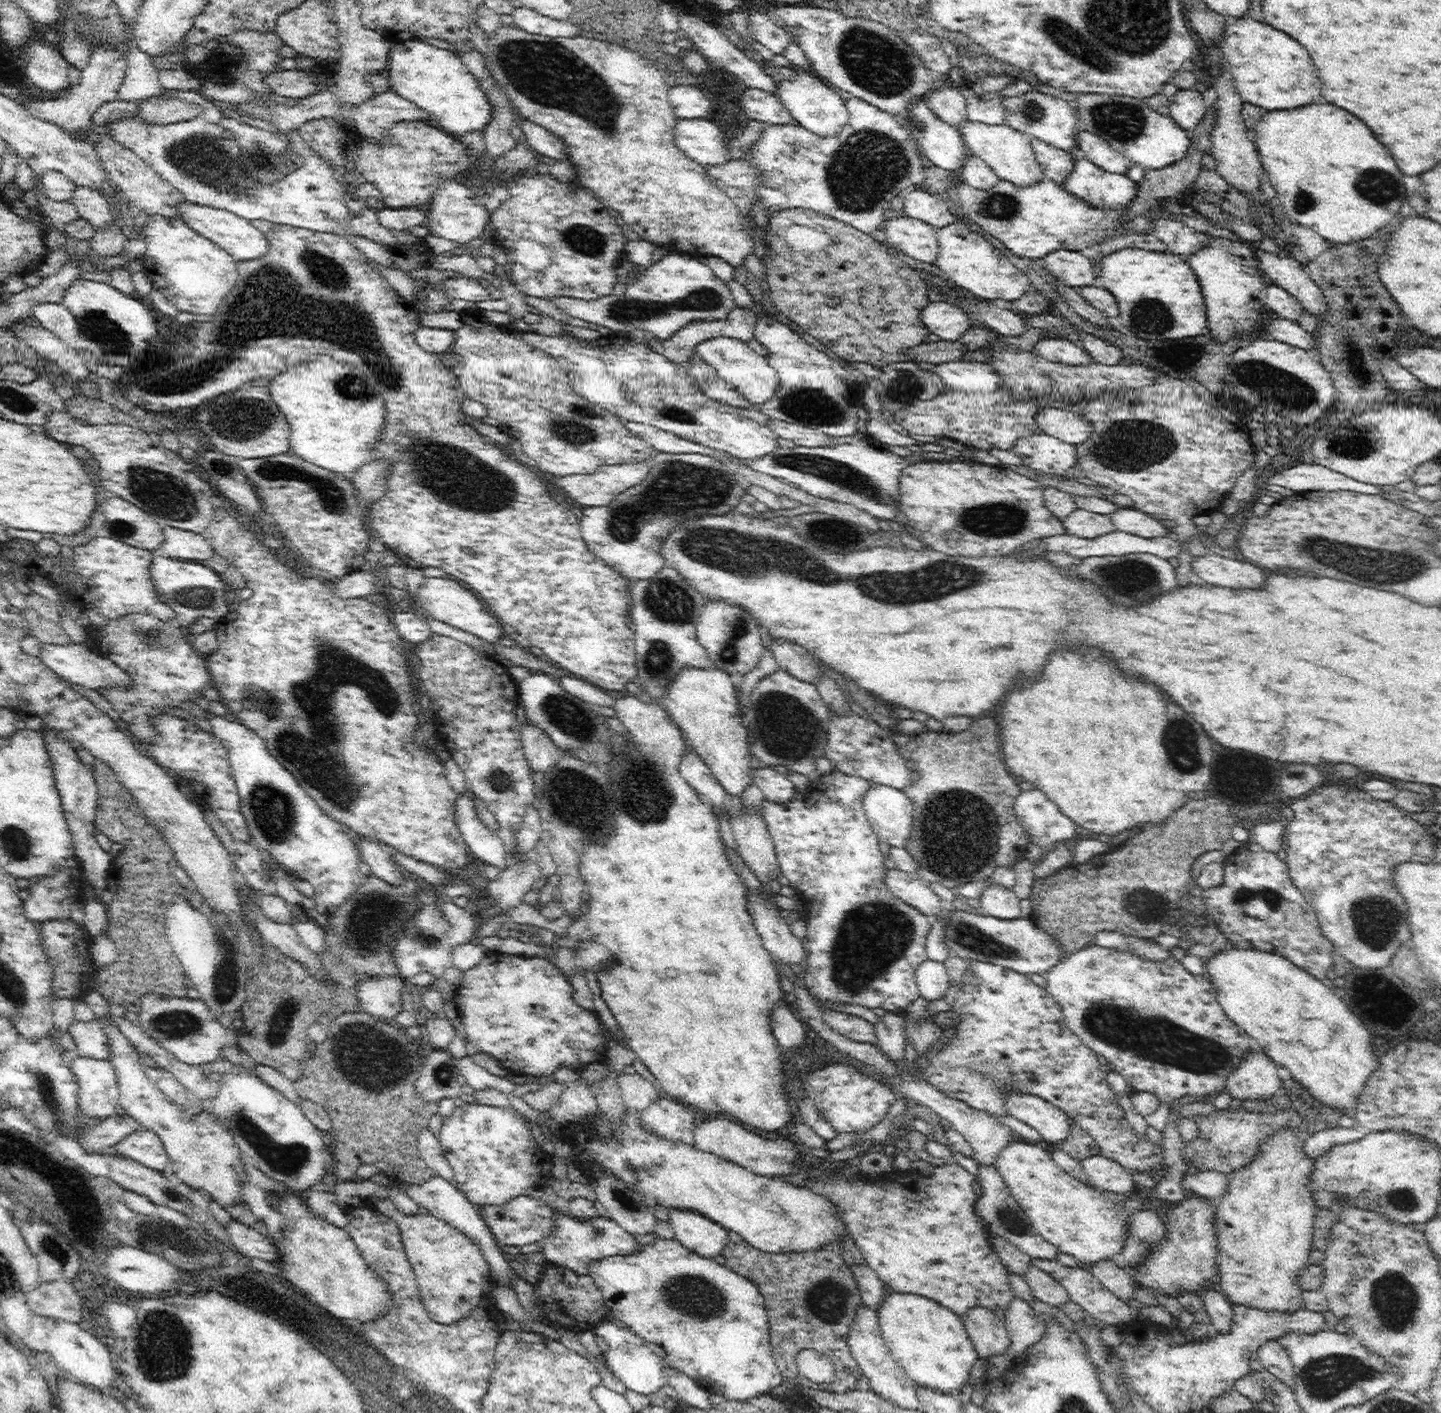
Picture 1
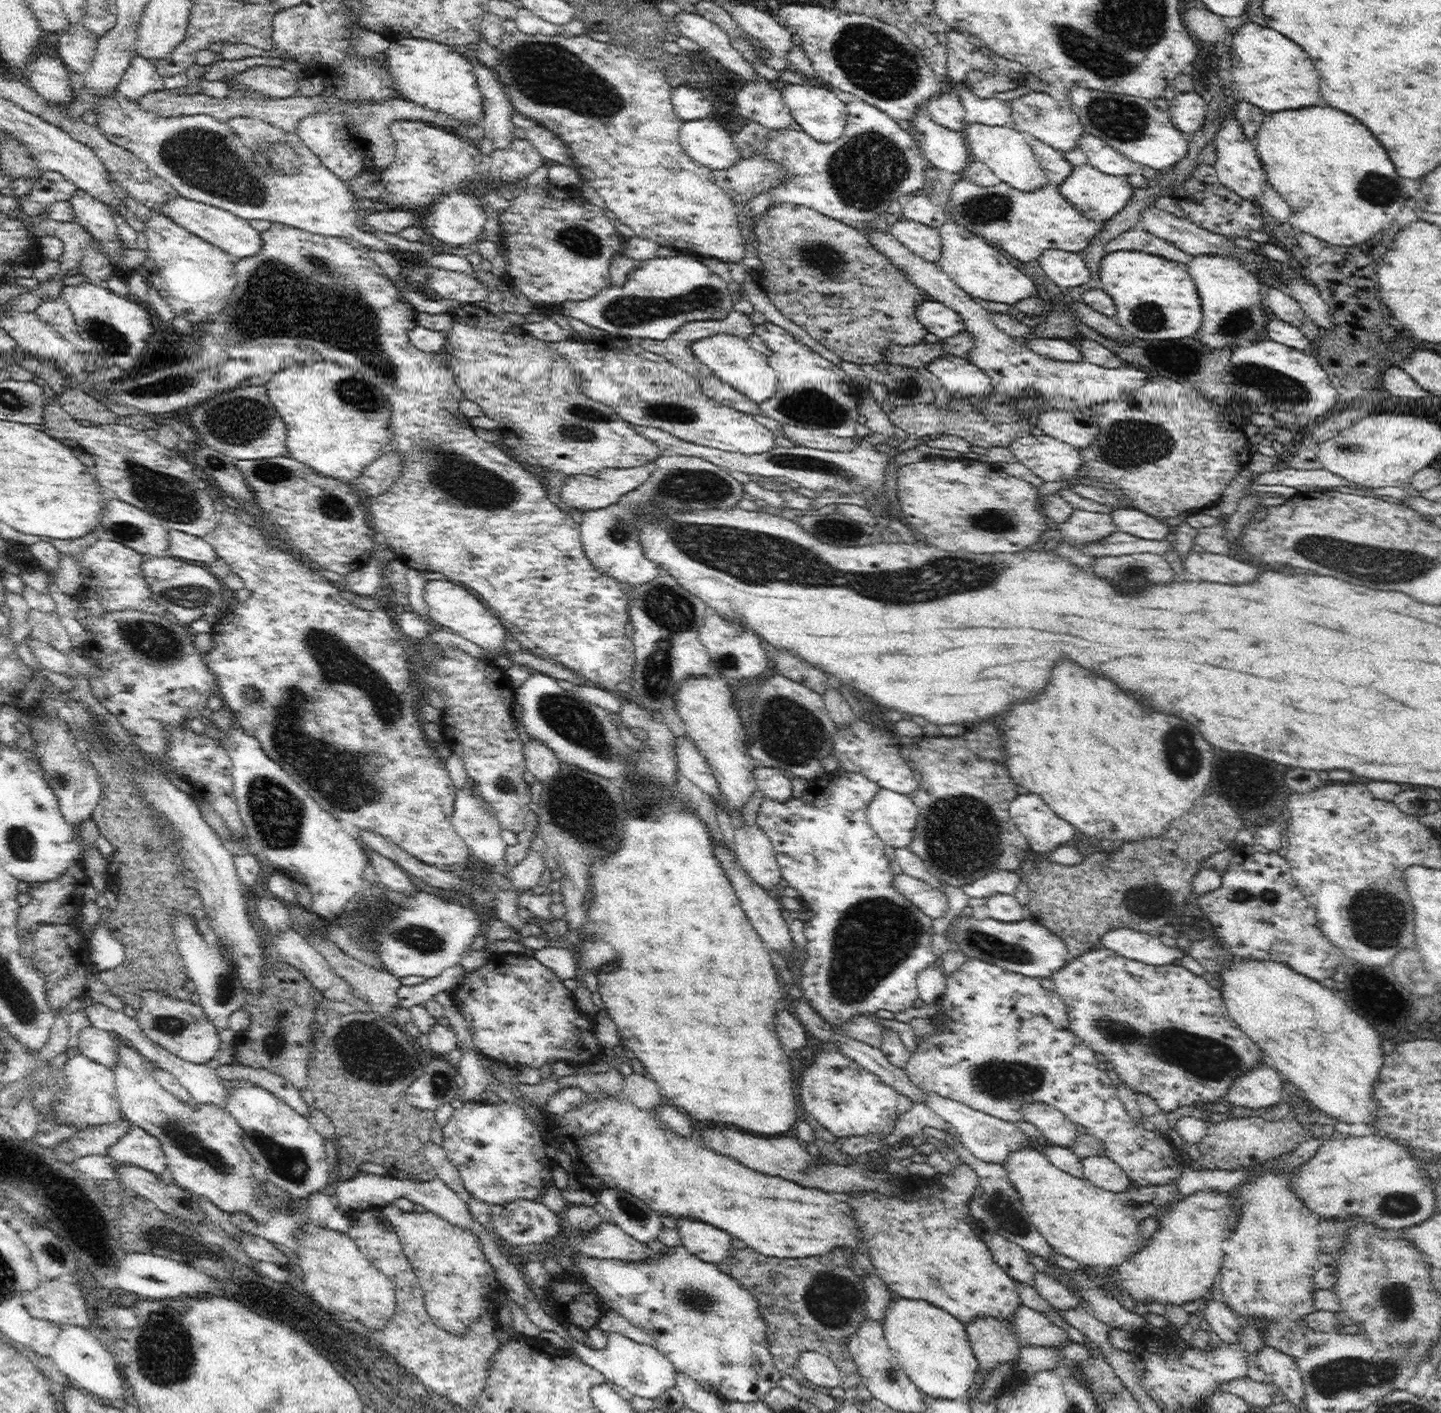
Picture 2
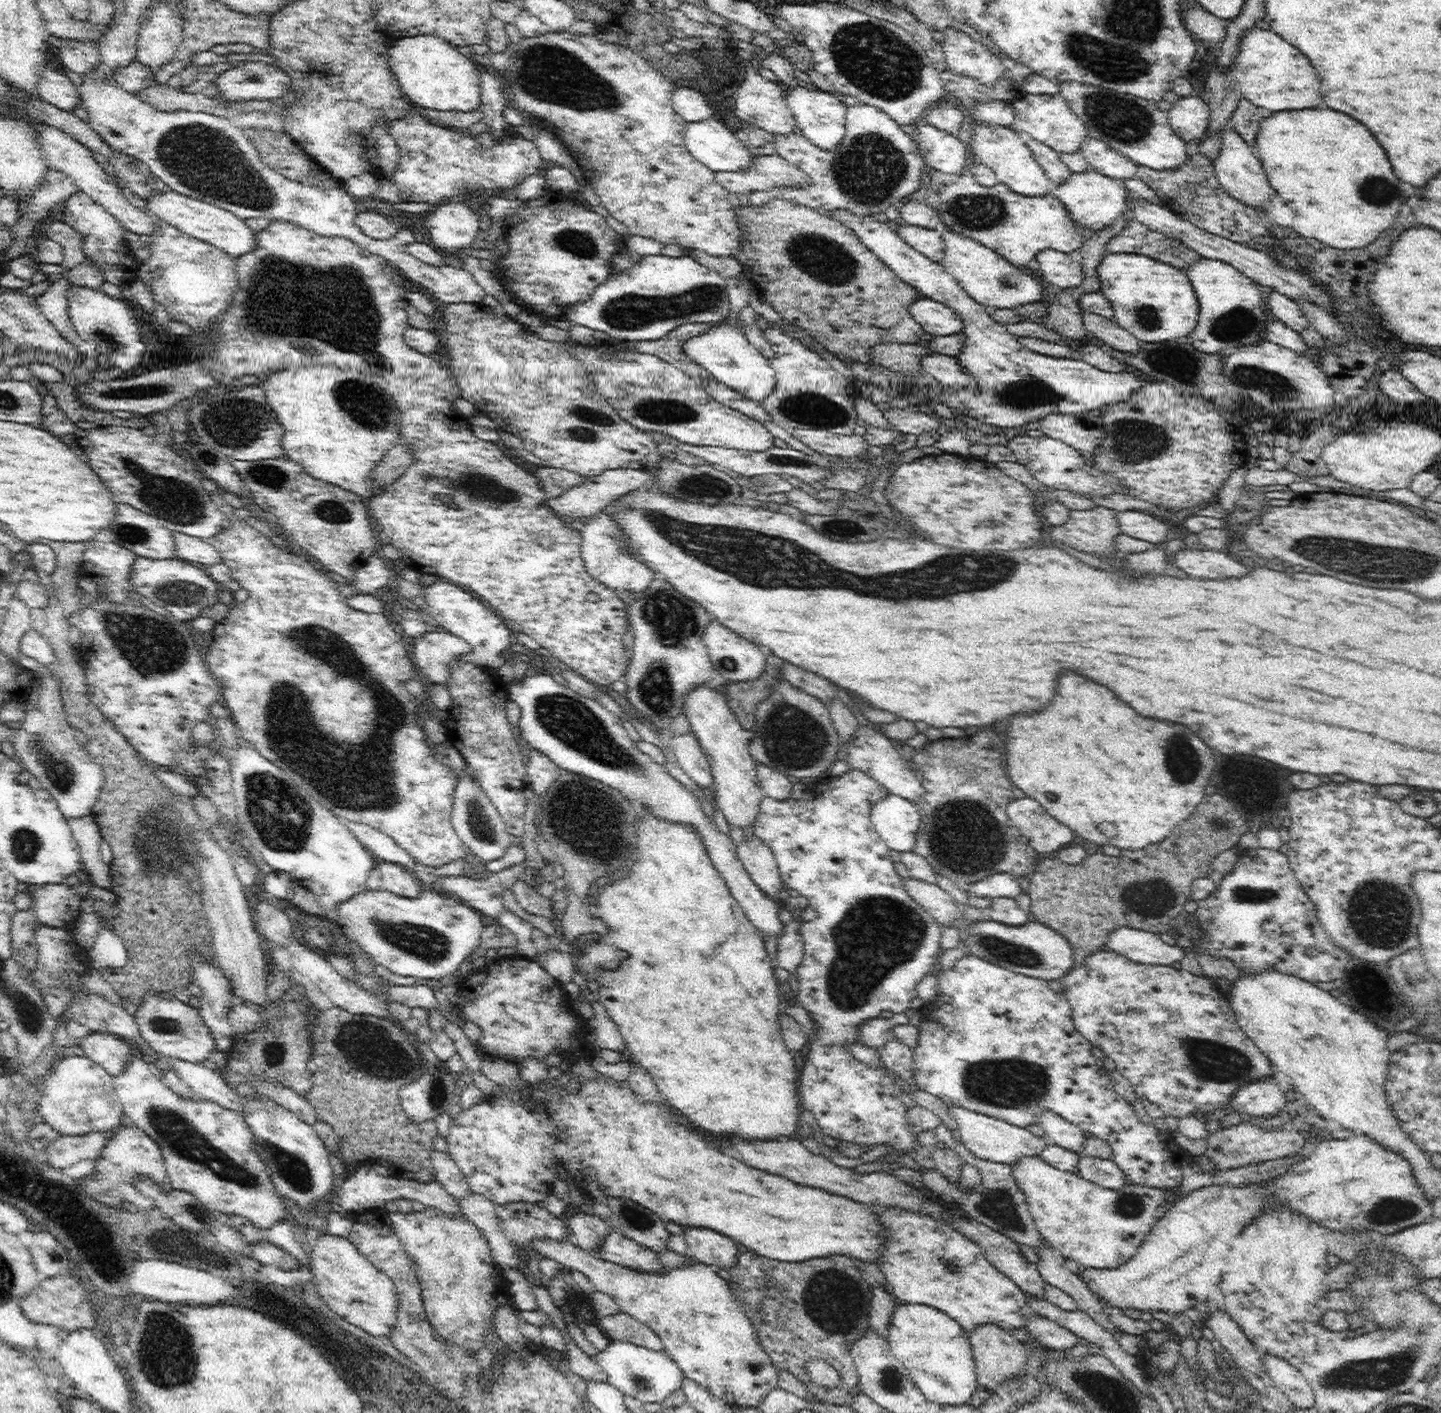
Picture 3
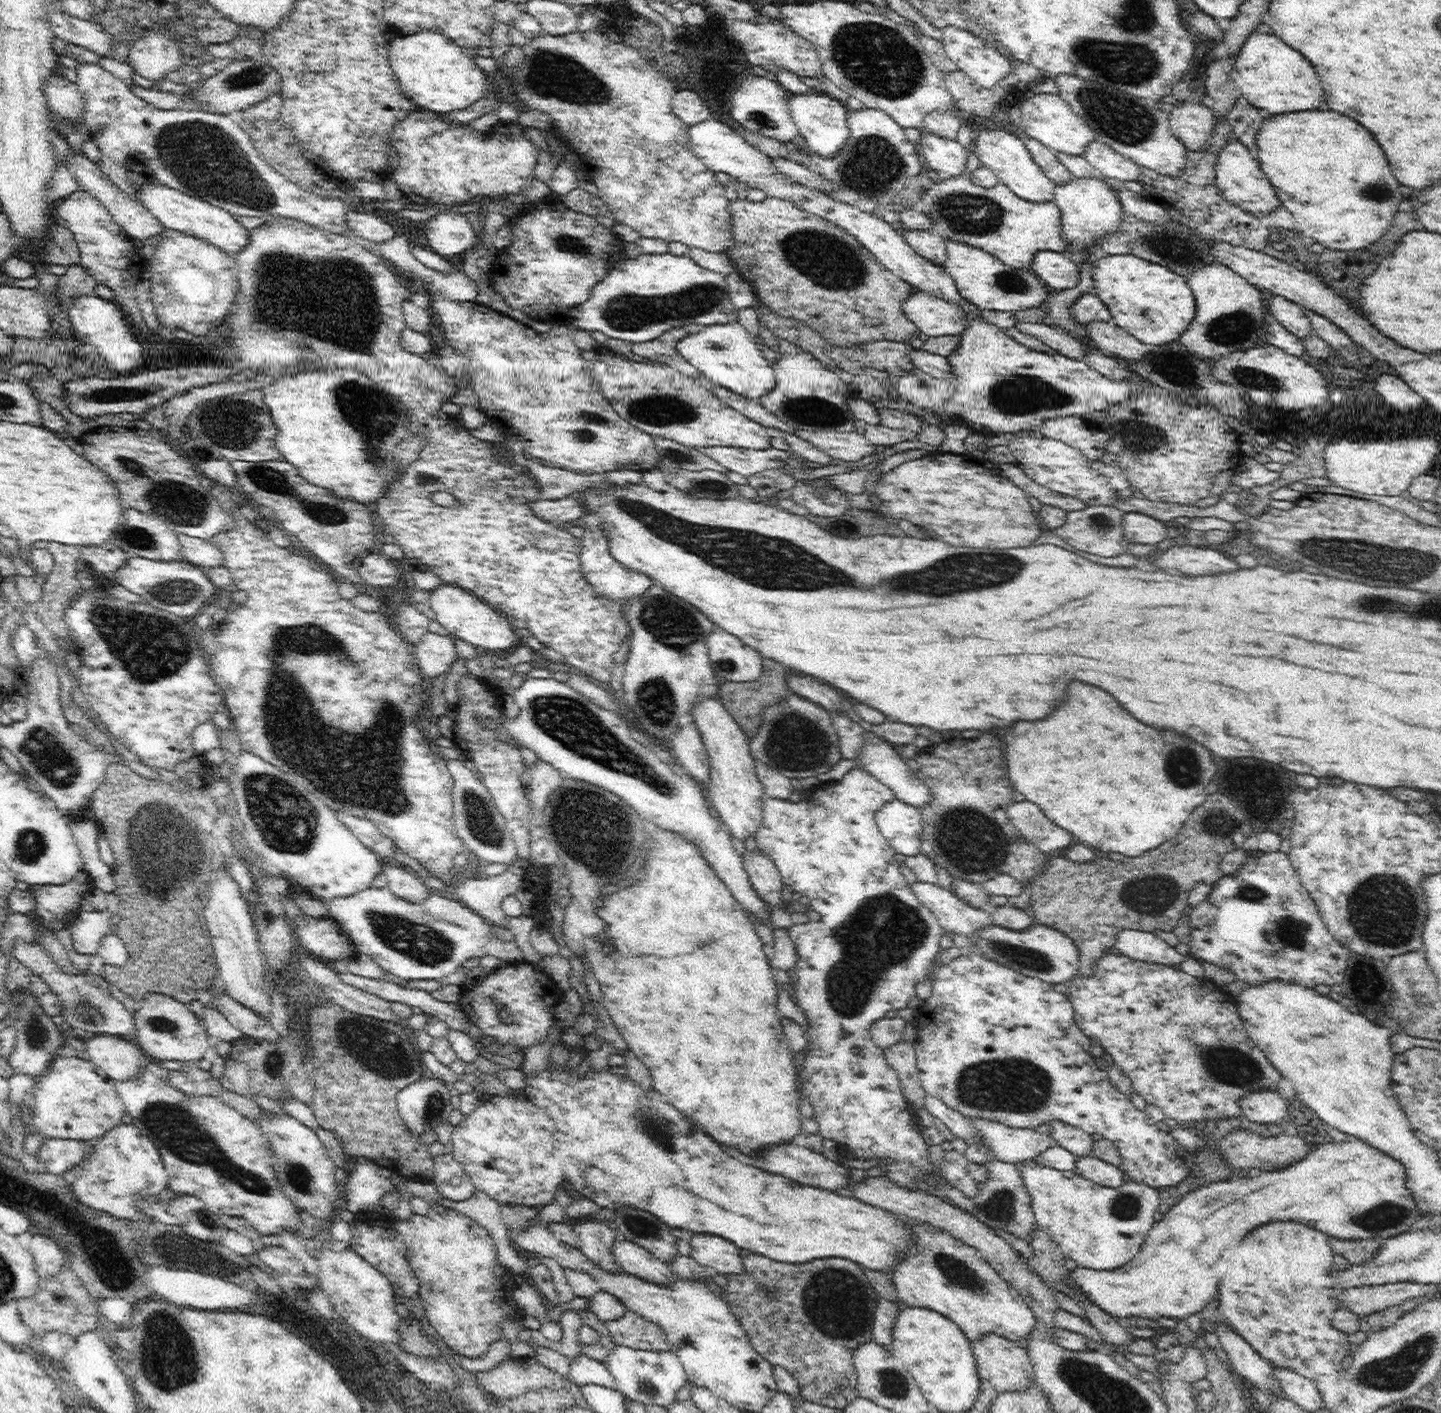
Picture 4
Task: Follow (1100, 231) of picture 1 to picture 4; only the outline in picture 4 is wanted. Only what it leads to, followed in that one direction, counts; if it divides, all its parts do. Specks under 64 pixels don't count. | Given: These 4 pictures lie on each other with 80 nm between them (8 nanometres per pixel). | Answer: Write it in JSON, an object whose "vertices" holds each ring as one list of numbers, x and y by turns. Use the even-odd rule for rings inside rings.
{"vertices":[[969,170,962,177,942,176,941,182,932,182,932,186,919,196,924,203,922,212,932,223,931,232,936,233,945,241,958,242,980,249,1017,269,1029,268,1032,258,1040,251,1064,251,1062,237,1058,234,1060,232,1060,213,1055,201,1046,204,1026,202,1014,195,1002,183,988,190,979,188,968,181,968,177,966,177,968,174]]}

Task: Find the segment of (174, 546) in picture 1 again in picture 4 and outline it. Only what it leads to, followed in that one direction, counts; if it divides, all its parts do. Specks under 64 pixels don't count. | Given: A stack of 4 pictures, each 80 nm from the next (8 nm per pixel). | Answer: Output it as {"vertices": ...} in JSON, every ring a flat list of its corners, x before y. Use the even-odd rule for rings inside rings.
{"vertices":[[179,535,179,542,183,558,189,563,210,569,224,567,225,556,211,540]]}

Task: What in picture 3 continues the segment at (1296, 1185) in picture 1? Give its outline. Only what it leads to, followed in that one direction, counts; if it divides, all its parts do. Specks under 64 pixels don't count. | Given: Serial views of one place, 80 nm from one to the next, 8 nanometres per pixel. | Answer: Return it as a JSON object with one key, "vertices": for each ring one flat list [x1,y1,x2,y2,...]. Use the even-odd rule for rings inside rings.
{"vertices":[[1268,1213,1262,1220,1252,1222,1237,1238,1238,1244,1232,1246,1226,1272,1218,1284,1225,1298,1223,1312,1236,1322,1262,1356,1281,1358,1303,1375,1316,1366,1320,1356,1338,1350,1347,1338,1344,1331,1336,1332,1323,1324,1327,1312,1332,1310,1330,1294,1334,1290,1328,1277,1332,1268,1327,1261,1330,1252,1324,1238,1325,1231,1296,1213]]}

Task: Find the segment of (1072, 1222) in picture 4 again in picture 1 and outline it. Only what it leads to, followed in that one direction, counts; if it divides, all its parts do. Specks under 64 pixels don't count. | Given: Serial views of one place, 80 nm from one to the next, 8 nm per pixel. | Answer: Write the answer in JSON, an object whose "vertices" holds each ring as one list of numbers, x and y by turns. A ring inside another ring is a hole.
{"vertices":[[1169,1121,1161,1134,1166,1158,1172,1159,1169,1166,1171,1173,1146,1194,1138,1194,1135,1187,1125,1195,1098,1190,1091,1183,1064,1172,1052,1160,1050,1153,1040,1146,1032,1146,1021,1139,1000,1154,996,1165,1005,1176,1004,1180,1012,1194,1030,1217,1033,1227,1046,1242,1080,1264,1096,1265,1112,1261,1122,1265,1130,1219,1142,1211,1155,1211,1152,1202,1180,1202,1185,1198,1181,1187,1182,1176,1193,1168,1186,1153,1187,1143,1174,1121]]}

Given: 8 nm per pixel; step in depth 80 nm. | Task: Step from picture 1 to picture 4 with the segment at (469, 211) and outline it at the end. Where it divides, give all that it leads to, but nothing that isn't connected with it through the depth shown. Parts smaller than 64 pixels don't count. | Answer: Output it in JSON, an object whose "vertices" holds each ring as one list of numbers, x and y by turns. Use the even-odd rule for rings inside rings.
{"vertices":[[448,209,427,221,426,242,436,254,452,258,478,243,478,234,456,209]]}

